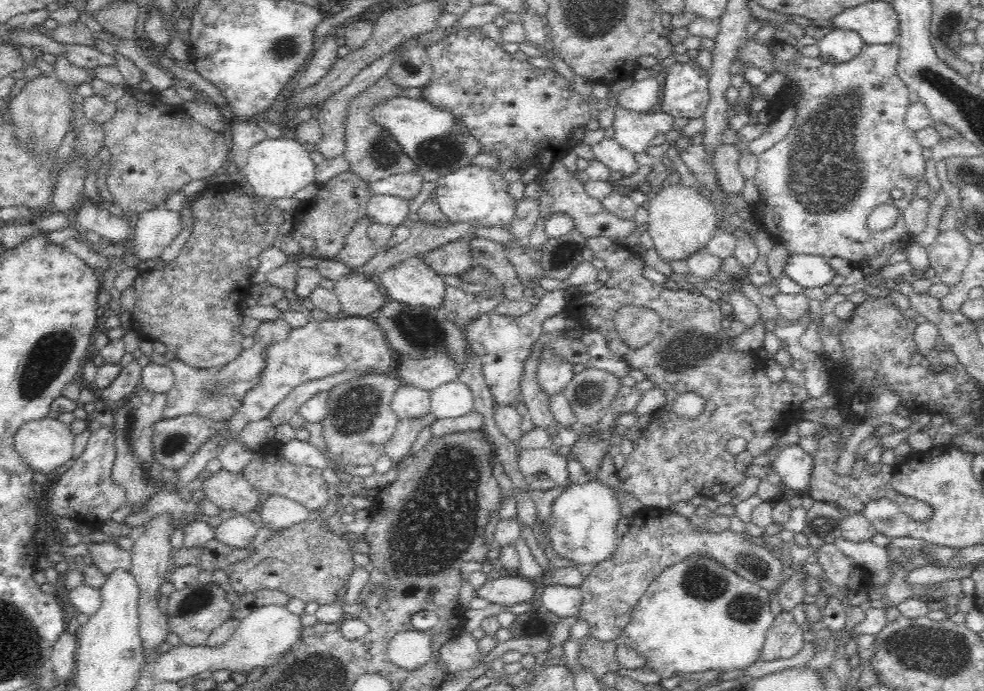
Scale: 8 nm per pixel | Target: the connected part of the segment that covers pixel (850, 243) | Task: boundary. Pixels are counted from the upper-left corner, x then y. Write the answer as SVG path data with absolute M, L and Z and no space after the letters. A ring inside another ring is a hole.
M770 40L770 42L769 42L769 43L768 43L768 45L769 45L769 46L770 46L770 47L771 47L771 49L772 49L772 50L773 50L773 55L774 55L774 65L776 65L776 69L778 69L778 71L780 71L780 73L782 73L782 74L784 74L784 76L786 76L786 77L787 77L787 78L790 78L790 80L791 80L791 81L792 81L792 84L790 84L790 85L789 85L789 86L788 86L788 87L786 87L786 88L785 88L785 89L783 89L783 93L782 93L782 94L781 94L781 96L780 96L780 97L779 97L779 98L778 98L778 100L776 100L776 102L774 102L774 106L773 106L773 107L772 107L772 108L771 108L771 110L772 110L772 112L773 112L773 113L774 113L774 114L775 114L775 113L780 113L780 112L781 112L781 111L782 111L782 110L784 110L784 108L785 108L785 109L787 109L787 108L788 108L788 107L794 107L794 106L795 106L795 105L796 105L796 104L797 104L797 102L796 102L796 99L797 99L797 98L801 98L801 99L802 99L802 102L800 102L800 104L798 104L798 116L796 116L796 121L795 121L795 122L794 122L794 126L792 126L792 130L790 130L790 133L789 133L789 134L788 134L788 136L786 136L786 138L784 138L784 140L782 140L782 142L778 142L778 144L774 144L774 146L772 146L772 148L770 148L770 149L769 149L769 150L766 150L766 152L762 152L762 154L760 154L760 155L759 155L759 156L758 156L758 158L757 158L757 170L756 170L756 174L754 174L754 176L753 176L753 179L754 179L754 180L755 180L755 185L756 185L756 189L758 189L758 200L756 200L756 202L754 202L754 203L753 203L753 204L751 204L751 205L750 205L750 207L751 207L751 209L752 209L752 212L751 212L751 214L750 214L750 216L749 216L749 218L750 218L750 219L751 219L751 220L752 220L752 222L753 222L753 223L754 223L754 225L756 225L756 226L757 226L757 227L758 227L758 230L766 230L766 231L767 231L767 232L768 232L768 233L769 233L769 234L770 234L770 235L772 235L772 236L773 236L773 237L774 237L774 238L775 238L775 240L776 240L776 244L779 244L779 245L783 245L783 246L784 246L784 248L785 248L785 249L786 249L786 254L787 254L787 258L786 258L786 264L787 264L787 260L788 260L788 259L789 259L789 258L790 258L790 257L793 257L793 256L796 256L796 255L810 255L810 256L822 256L822 257L824 257L824 258L825 258L825 259L828 259L828 258L832 258L832 257L834 257L834 256L838 256L838 258L844 258L844 260L848 260L848 262L851 262L851 263L853 263L853 264L854 264L854 266L855 266L855 267L858 267L858 268L859 268L859 269L860 269L860 270L861 270L861 271L862 271L862 272L863 272L863 275L864 275L864 277L863 277L863 279L864 279L864 280L866 280L866 282L874 282L874 283L875 283L875 284L881 284L881 286L886 286L886 288L890 288L890 289L891 289L891 290L894 290L894 281L895 281L895 279L887 279L887 280L881 280L881 279L880 279L880 278L878 278L878 274L880 274L880 270L882 270L882 268L884 268L884 266L886 266L886 265L887 265L887 262L888 262L888 258L890 258L890 255L891 255L891 254L892 254L892 253L893 253L893 252L895 252L895 250L898 250L898 249L899 249L899 247L900 247L900 246L902 246L902 245L907 245L907 244L909 244L909 243L910 243L910 242L911 242L911 241L912 241L912 240L913 240L913 239L912 239L912 236L910 236L910 235L908 235L908 232L907 232L907 227L906 227L906 226L905 226L905 221L904 221L904 220L903 220L903 218L904 218L904 210L906 210L906 208L907 208L907 207L908 207L908 204L910 204L910 200L912 200L912 194L914 194L914 190L915 190L915 189L916 189L916 182L915 182L915 181L916 181L916 180L918 180L918 177L920 177L920 176L921 176L921 175L923 175L923 174L924 174L924 168L925 168L925 162L926 162L926 161L925 161L925 158L924 158L924 157L923 157L923 156L922 156L922 154L921 154L921 153L922 153L922 151L923 151L923 147L922 147L922 146L921 146L921 145L920 145L920 144L919 144L919 143L918 143L918 140L917 140L917 139L916 139L916 134L917 134L917 132L916 132L916 131L914 131L914 130L910 130L910 128L908 128L908 127L906 127L906 114L908 114L908 110L909 110L909 108L910 108L910 106L911 106L911 102L910 102L910 100L909 100L909 89L908 89L908 87L906 87L906 84L905 84L905 83L904 83L904 82L903 82L903 81L902 81L902 80L901 80L901 79L900 79L900 77L898 77L898 74L897 74L897 66L898 66L898 56L899 56L899 48L898 48L898 45L897 45L897 43L894 43L894 44L879 44L879 45L866 45L866 46L865 46L865 47L864 47L864 48L863 48L863 49L862 49L862 52L861 52L861 53L860 53L860 54L859 54L859 55L858 55L858 56L857 56L857 57L854 57L854 58L853 58L853 59L850 59L850 60L849 60L849 61L848 61L848 62L846 62L846 64L838 64L838 65L832 65L832 64L823 64L823 62L822 62L822 59L820 59L820 58L819 58L819 57L818 57L818 55L816 55L816 56L812 56L812 57L807 57L807 56L806 56L806 55L802 55L802 53L800 53L800 54L799 54L799 57L798 57L798 58L797 58L797 62L798 62L798 70L796 70L796 72L794 72L794 74L789 74L789 75L785 75L785 72L788 72L788 64L789 64L789 62L790 62L790 60L792 60L792 58L794 58L794 56L796 56L796 49L794 49L794 48L795 48L795 47L794 47L794 43L780 43L780 41L776 41L776 42L771 42L771 40ZM908 174L912 174L912 175L913 175L913 176L914 176L914 178L913 178L913 180L914 180L914 181L912 181L912 182L911 182L911 183L910 183L910 181L908 181L908 179L906 179L906 177L904 177L904 176L905 176L905 175L908 175ZM892 190L903 190L903 191L902 191L902 197L901 197L901 198L898 198L898 200L895 200L895 199L894 199L894 198L893 198L893 197L892 197ZM882 204L892 204L892 205L893 205L893 206L894 206L894 207L895 207L895 208L896 208L896 209L897 209L897 210L898 210L898 211L899 211L899 220L898 220L898 222L896 222L896 225L895 225L895 226L894 226L894 228L890 228L890 230L886 230L886 232L878 232L878 234L868 234L868 233L867 233L867 231L866 231L866 222L867 222L867 219L868 219L868 216L870 216L870 214L871 214L871 213L872 213L872 210L875 210L875 209L876 209L876 208L877 208L877 207L878 207L878 206L881 206L881 205L882 205Z

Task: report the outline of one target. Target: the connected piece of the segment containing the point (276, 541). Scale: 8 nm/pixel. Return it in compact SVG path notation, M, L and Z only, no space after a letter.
M317 518L277 531L245 560L229 565L224 571L232 590L241 595L260 590L280 592L288 598L322 606L336 604L339 591L349 583L353 570L358 568L347 534L337 534L328 520Z

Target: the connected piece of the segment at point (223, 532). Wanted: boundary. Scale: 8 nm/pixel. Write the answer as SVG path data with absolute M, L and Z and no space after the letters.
M237 513L222 520L215 528L215 538L228 548L244 549L252 543L260 527L261 524L254 523L252 518Z

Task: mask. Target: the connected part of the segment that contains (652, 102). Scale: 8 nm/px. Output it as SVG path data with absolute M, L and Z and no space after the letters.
M653 73L646 80L634 81L630 88L618 96L618 102L624 109L642 114L662 112L662 90L658 83L658 73Z

